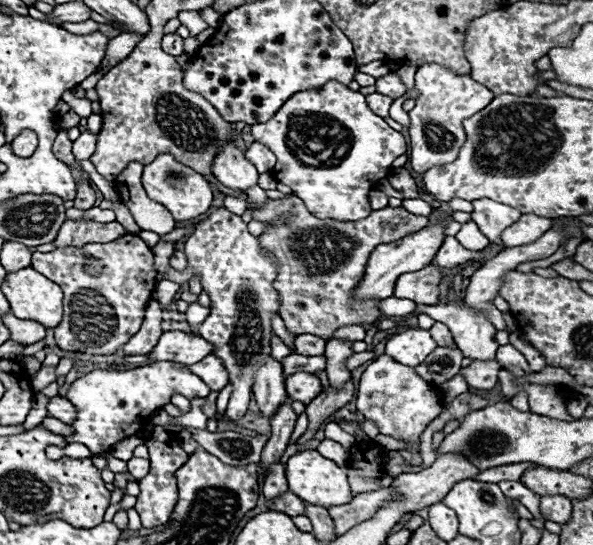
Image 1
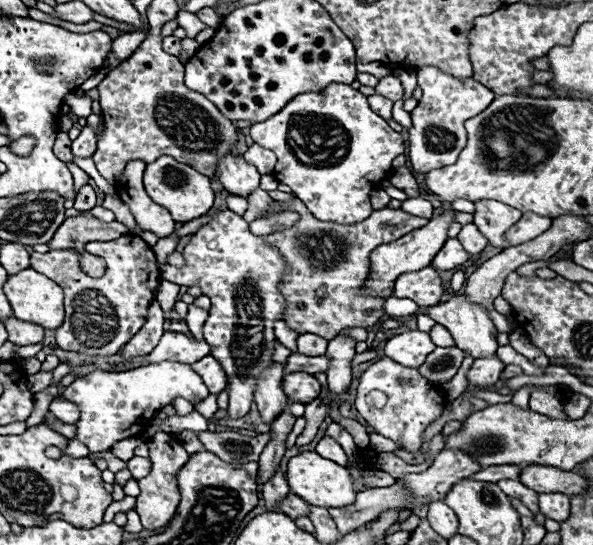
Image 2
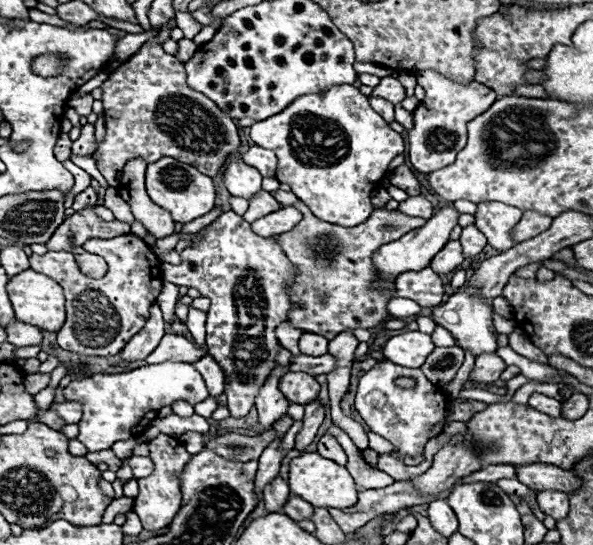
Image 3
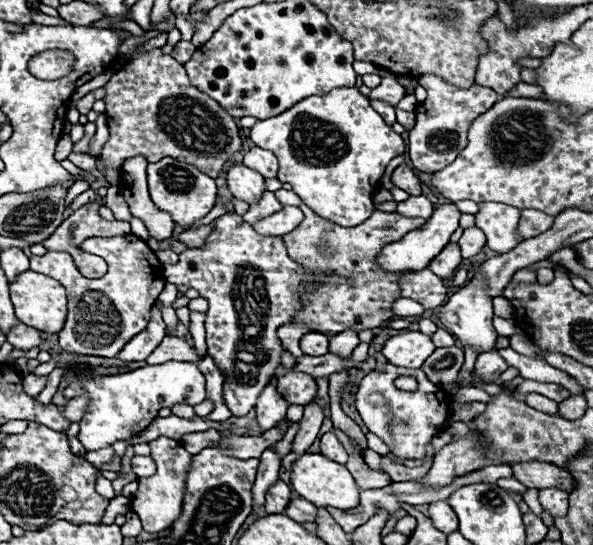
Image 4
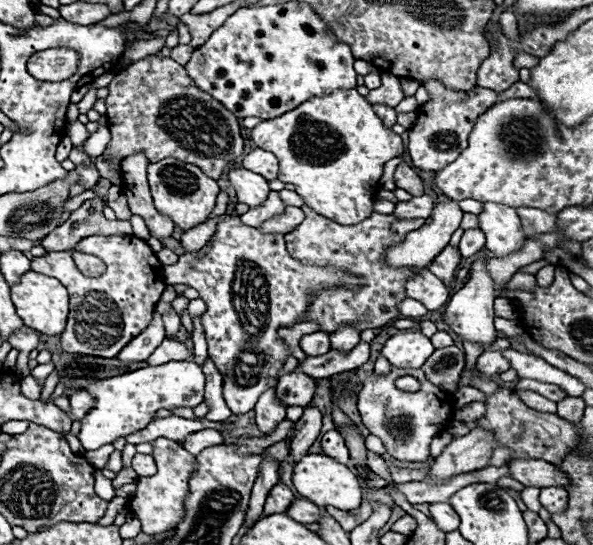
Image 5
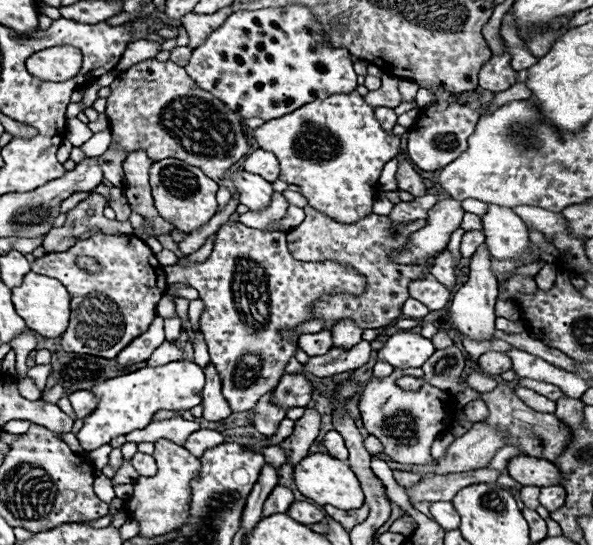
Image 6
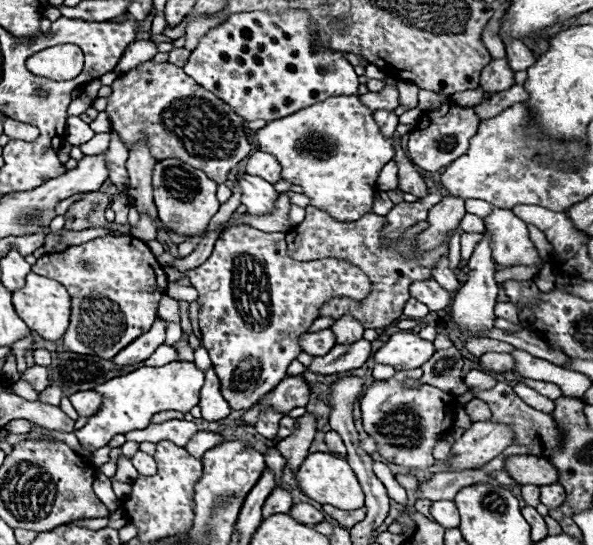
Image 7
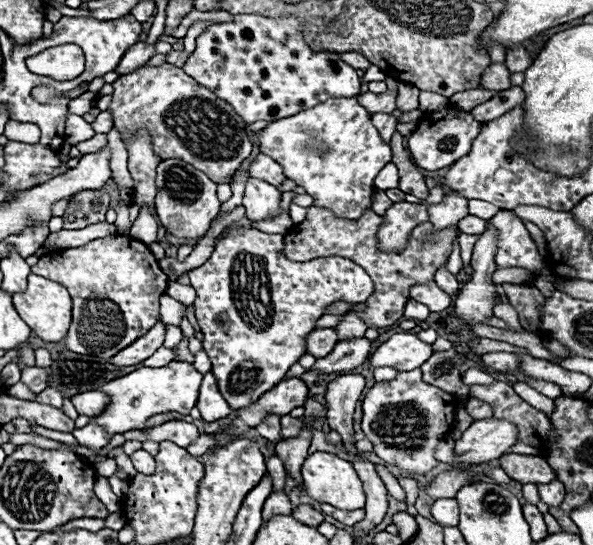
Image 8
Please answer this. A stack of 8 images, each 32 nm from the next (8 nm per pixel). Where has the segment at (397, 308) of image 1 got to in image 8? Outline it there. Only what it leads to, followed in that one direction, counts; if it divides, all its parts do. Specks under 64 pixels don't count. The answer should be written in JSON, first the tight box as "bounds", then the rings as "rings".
{"bounds":[404,300,430,322],"rings":[[[408,300],[408,304],[406,304],[406,308],[404,308],[404,318],[410,318],[410,320],[418,320],[418,322],[422,322],[424,318],[428,318],[428,314],[430,314],[430,310],[424,306],[424,304],[420,304],[420,302],[416,302],[416,300]]]}

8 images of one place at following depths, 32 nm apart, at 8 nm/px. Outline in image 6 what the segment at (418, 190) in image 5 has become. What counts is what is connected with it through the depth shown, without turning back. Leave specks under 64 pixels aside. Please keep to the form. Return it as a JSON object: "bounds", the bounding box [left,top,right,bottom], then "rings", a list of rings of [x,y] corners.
{"bounds":[396,154,426,196],"rings":[[[398,154],[396,182],[398,182],[398,188],[400,188],[400,190],[410,192],[412,196],[422,196],[422,194],[426,194],[424,180],[422,180],[420,174],[412,168],[412,164],[408,164],[408,160],[404,158],[404,154]]]}

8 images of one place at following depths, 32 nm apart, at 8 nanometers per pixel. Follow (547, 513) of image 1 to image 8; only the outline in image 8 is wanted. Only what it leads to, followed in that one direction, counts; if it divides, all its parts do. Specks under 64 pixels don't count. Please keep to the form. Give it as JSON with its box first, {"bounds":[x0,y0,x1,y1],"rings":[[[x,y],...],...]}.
{"bounds":[538,480,566,506],"rings":[[[554,480],[554,482],[550,482],[550,484],[540,484],[538,490],[540,490],[542,502],[548,504],[548,506],[558,506],[558,504],[562,504],[562,500],[564,500],[564,496],[566,496],[566,492],[564,492],[564,488],[562,488],[562,482],[558,482],[558,480]]]}

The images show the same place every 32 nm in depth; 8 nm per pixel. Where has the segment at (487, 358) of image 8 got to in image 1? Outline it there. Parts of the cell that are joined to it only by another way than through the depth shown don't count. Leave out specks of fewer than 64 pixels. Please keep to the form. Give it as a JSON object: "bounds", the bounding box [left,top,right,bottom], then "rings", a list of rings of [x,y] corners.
{"bounds":[462,360,502,390],"rings":[[[492,360],[492,362],[472,362],[468,368],[462,370],[464,380],[468,382],[470,388],[474,390],[492,390],[498,382],[498,372],[502,366]]]}

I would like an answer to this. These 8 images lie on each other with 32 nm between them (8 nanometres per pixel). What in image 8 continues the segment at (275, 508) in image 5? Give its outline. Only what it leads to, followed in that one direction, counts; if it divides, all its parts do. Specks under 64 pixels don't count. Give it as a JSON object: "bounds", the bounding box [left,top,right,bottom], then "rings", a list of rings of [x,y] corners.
{"bounds":[262,492,290,520],"rings":[[[272,492],[268,496],[268,500],[264,502],[264,510],[262,510],[262,516],[264,520],[270,520],[272,516],[276,514],[290,514],[290,498],[286,492]]]}

